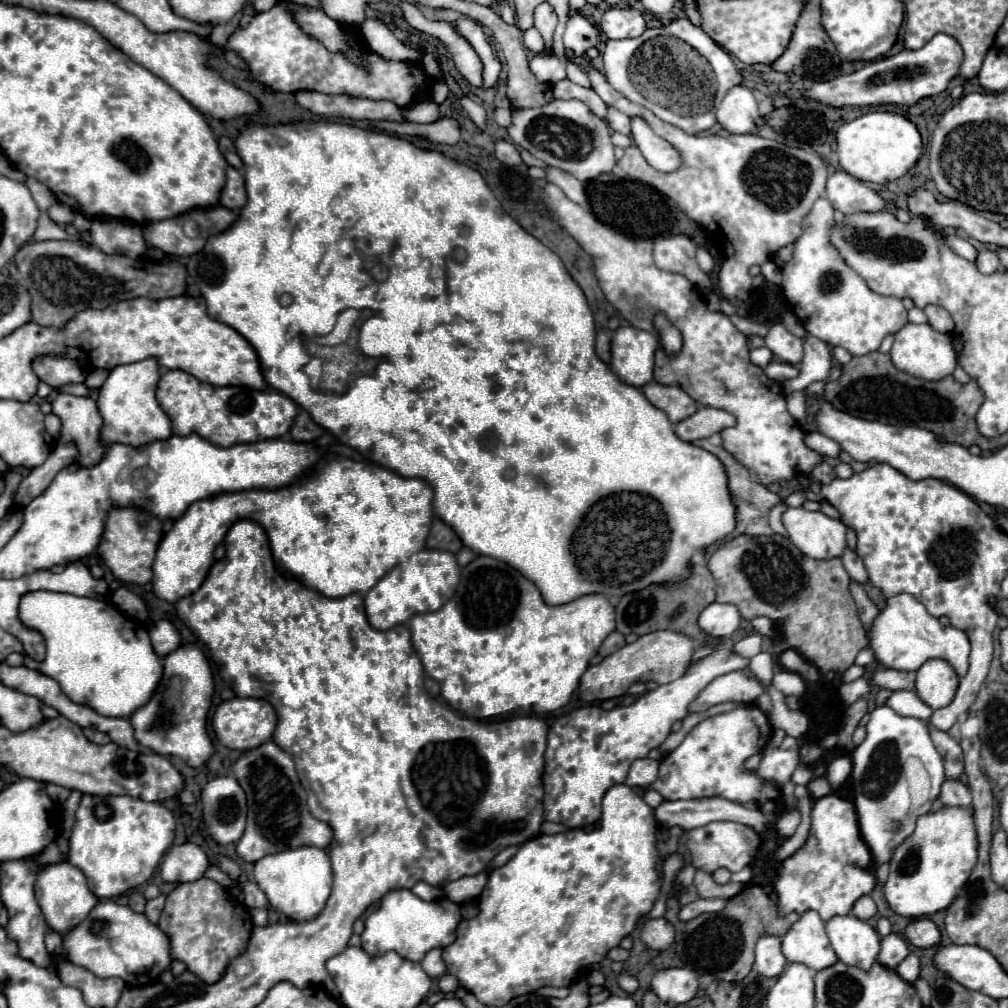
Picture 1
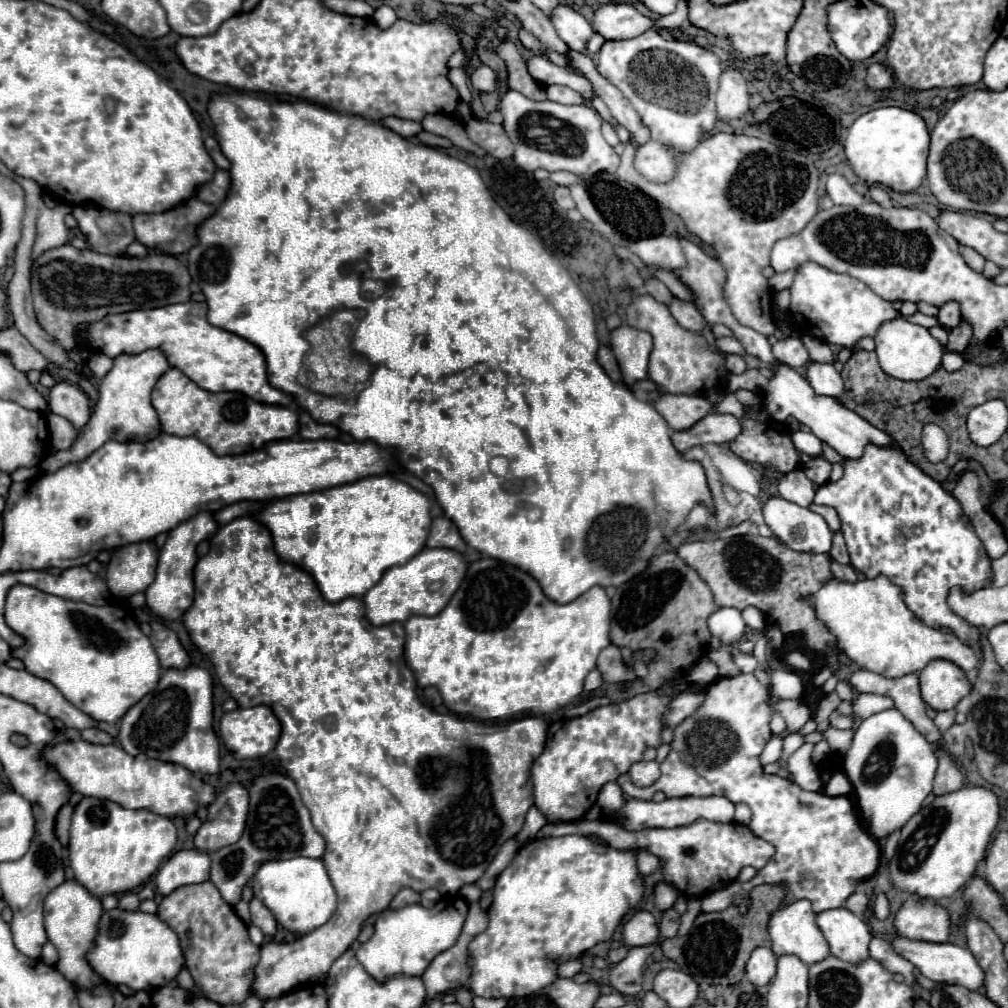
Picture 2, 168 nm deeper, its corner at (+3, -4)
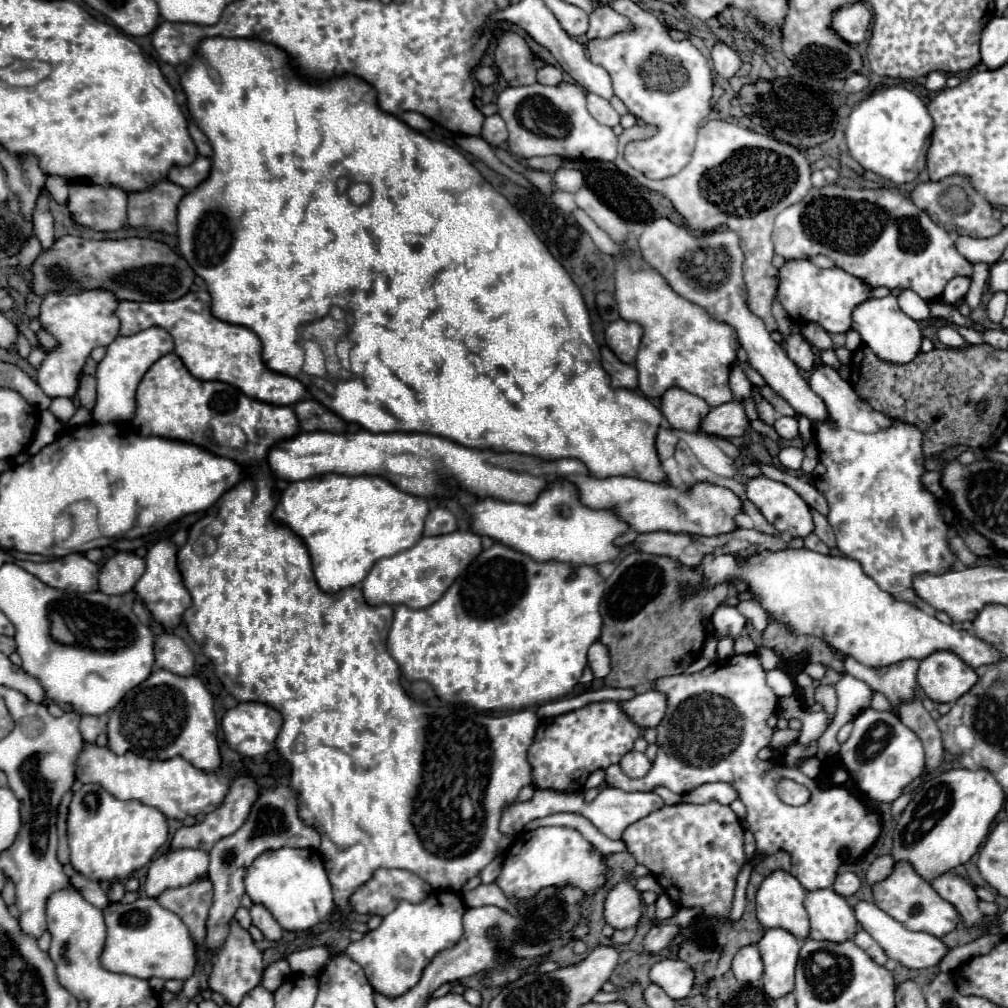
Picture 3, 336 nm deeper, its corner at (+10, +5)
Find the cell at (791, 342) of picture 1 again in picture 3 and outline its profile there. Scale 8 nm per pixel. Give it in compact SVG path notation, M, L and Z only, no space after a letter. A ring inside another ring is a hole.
M793 328L793 334L789 338L785 338L785 352L797 364L797 368L801 368L801 370L813 370L813 366L815 366L815 354L811 350L811 344L801 338L799 328Z

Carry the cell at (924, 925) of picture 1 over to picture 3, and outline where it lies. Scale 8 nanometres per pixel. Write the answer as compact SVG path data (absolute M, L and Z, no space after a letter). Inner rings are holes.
M897 862L893 866L893 872L881 880L875 882L873 886L873 898L875 904L887 912L891 918L895 918L897 922L901 922L905 928L909 930L917 930L917 932L927 932L931 936L943 938L945 934L949 934L951 930L955 930L955 926L959 924L959 912L947 902L943 900L927 880L923 880L909 862Z

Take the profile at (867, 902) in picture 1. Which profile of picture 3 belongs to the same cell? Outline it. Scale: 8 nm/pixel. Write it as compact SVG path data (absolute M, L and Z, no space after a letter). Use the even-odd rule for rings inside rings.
M839 872L835 882L833 882L833 890L837 894L841 894L841 896L855 894L859 890L859 886L861 886L861 882L859 882L859 878L853 872Z

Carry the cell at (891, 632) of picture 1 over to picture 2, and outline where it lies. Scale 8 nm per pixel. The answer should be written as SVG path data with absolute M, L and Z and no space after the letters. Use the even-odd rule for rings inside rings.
M882 575L858 583L842 583L832 579L818 593L814 593L810 601L818 619L822 619L838 637L838 647L842 653L862 669L884 677L902 677L922 671L934 659L952 661L962 671L972 671L978 667L978 659L968 645L964 645L954 633L942 633L940 629L926 627L906 607L906 603L902 603L902 589L894 587L894 583Z

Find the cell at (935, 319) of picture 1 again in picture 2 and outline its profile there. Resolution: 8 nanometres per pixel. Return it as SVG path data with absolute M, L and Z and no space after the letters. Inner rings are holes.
M946 303L946 305L942 305L942 307L938 309L936 319L938 319L938 323L940 323L942 327L950 327L950 329L958 327L960 321L962 321L962 317L960 317L960 309L958 309L958 303Z

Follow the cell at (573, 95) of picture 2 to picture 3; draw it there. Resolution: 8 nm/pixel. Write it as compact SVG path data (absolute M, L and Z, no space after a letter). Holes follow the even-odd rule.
M545 64L543 68L537 70L537 82L541 84L547 84L547 86L555 86L563 80L563 70L559 66L551 66L551 64Z

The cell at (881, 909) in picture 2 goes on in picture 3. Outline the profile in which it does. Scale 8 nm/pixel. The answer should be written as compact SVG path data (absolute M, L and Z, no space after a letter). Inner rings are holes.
M891 854L877 856L877 858L873 860L873 864L869 866L869 870L867 870L867 882L869 882L869 884L875 884L875 882L887 878L887 876L891 874L893 866L895 866L895 860L891 858Z

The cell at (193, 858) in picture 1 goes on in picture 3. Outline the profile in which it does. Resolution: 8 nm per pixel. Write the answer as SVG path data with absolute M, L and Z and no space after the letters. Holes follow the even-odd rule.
M173 850L159 856L151 862L147 872L147 896L157 898L163 890L181 888L207 876L207 862L205 850Z

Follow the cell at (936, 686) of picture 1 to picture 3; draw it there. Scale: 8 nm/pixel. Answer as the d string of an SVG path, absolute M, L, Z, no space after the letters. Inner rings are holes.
M935 652L921 660L917 684L933 702L955 702L969 692L977 674L953 652Z

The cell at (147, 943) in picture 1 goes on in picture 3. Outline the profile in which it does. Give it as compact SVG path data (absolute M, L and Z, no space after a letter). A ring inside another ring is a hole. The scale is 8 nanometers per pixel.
M139 898L133 904L109 904L105 910L107 942L101 964L117 974L129 974L143 980L153 976L161 980L187 980L195 972L197 946L185 922L171 910L159 906L155 898Z

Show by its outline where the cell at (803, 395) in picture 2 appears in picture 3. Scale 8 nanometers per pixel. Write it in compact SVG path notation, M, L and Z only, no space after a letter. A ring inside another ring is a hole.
M659 218L649 222L645 232L639 236L639 250L643 260L653 266L677 294L705 308L715 320L737 330L739 344L747 352L749 364L765 378L767 386L771 386L795 408L797 414L807 416L811 422L829 418L823 400L813 394L809 384L797 372L799 368L787 358L783 346L771 338L765 322L749 310L747 288L743 282L741 238L733 230L717 230L703 236L693 236L689 228L677 226L667 218Z

